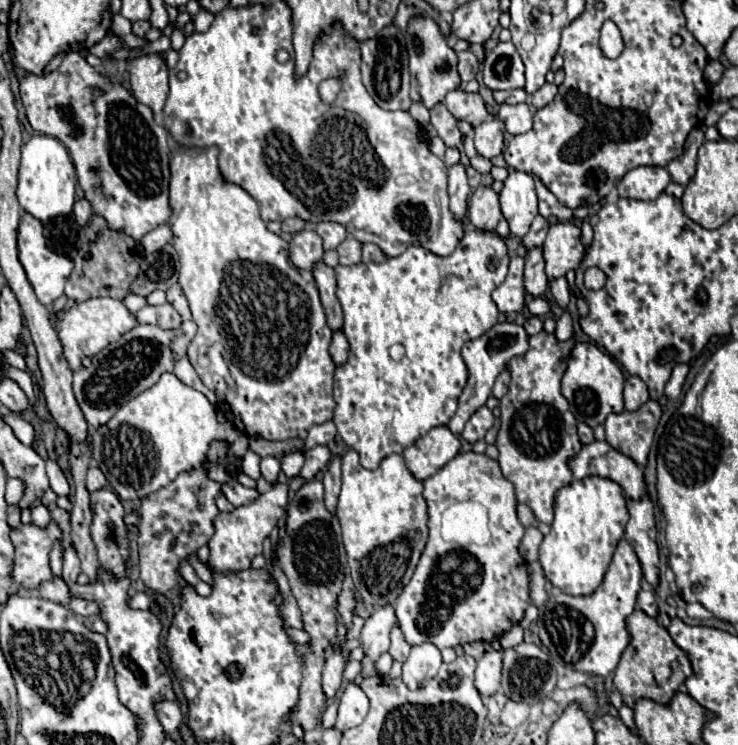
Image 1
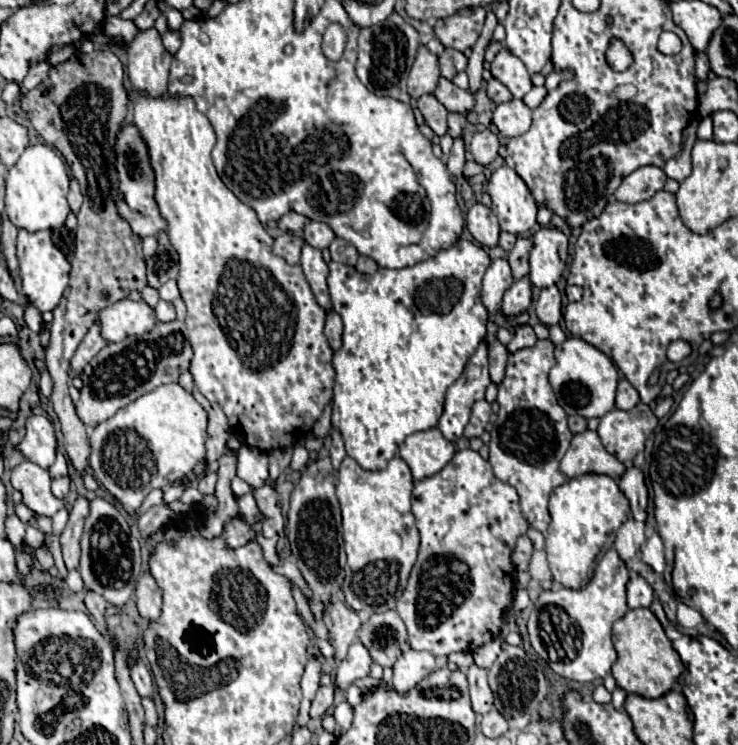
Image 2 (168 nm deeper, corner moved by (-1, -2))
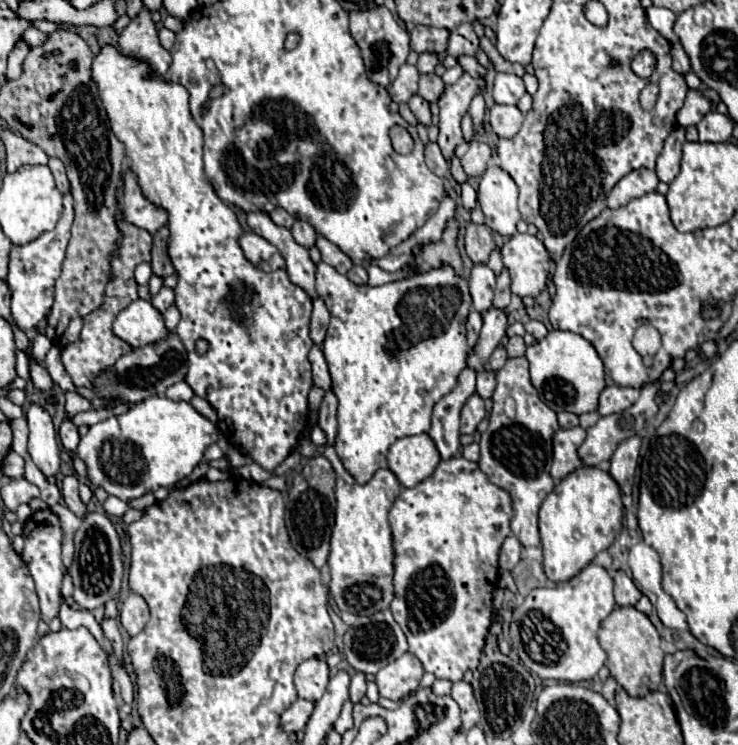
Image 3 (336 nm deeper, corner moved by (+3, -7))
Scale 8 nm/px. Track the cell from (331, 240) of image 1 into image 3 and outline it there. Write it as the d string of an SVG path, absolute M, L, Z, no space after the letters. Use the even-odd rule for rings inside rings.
M296 221L290 231L292 231L294 239L296 239L302 247L310 249L310 247L316 245L316 237L318 237L318 235L316 235L316 231L314 231L314 227L312 227L310 223L306 223L306 221Z

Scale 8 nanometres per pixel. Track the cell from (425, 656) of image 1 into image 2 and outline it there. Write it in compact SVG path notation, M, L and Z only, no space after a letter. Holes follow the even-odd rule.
M408 650L406 654L402 654L396 660L396 664L392 666L394 690L398 690L398 692L412 690L420 680L424 680L434 670L434 662L436 662L436 658L430 652Z

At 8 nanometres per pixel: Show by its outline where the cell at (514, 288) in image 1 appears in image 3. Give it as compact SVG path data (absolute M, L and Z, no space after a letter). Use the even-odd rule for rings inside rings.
M476 265L470 273L470 293L474 299L476 311L488 311L494 301L496 275L488 265Z

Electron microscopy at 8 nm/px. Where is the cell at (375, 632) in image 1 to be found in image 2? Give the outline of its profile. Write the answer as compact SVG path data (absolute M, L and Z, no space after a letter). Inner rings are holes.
M354 642L348 650L348 656L338 664L338 670L336 670L336 690L348 690L354 680L358 678L366 678L368 672L370 672L370 664L372 664L372 658L368 654L368 650L360 644L360 642Z

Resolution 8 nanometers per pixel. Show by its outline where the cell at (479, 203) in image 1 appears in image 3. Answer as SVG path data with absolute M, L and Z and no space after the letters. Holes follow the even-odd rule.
M470 223L466 227L466 253L474 263L488 263L490 253L494 251L496 243L494 243L494 231L490 227L486 227L484 223L476 225Z

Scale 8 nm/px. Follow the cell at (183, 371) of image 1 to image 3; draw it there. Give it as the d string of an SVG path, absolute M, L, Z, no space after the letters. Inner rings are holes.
M180 381L180 383L174 383L172 387L168 387L166 395L174 401L190 401L194 397L194 391L186 381Z

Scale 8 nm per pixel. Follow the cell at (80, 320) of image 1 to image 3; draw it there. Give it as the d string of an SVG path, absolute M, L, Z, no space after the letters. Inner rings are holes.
M136 299L122 309L114 319L112 331L132 347L144 347L146 343L154 343L168 333L166 325L162 323L162 315L158 315L152 303L144 299Z

